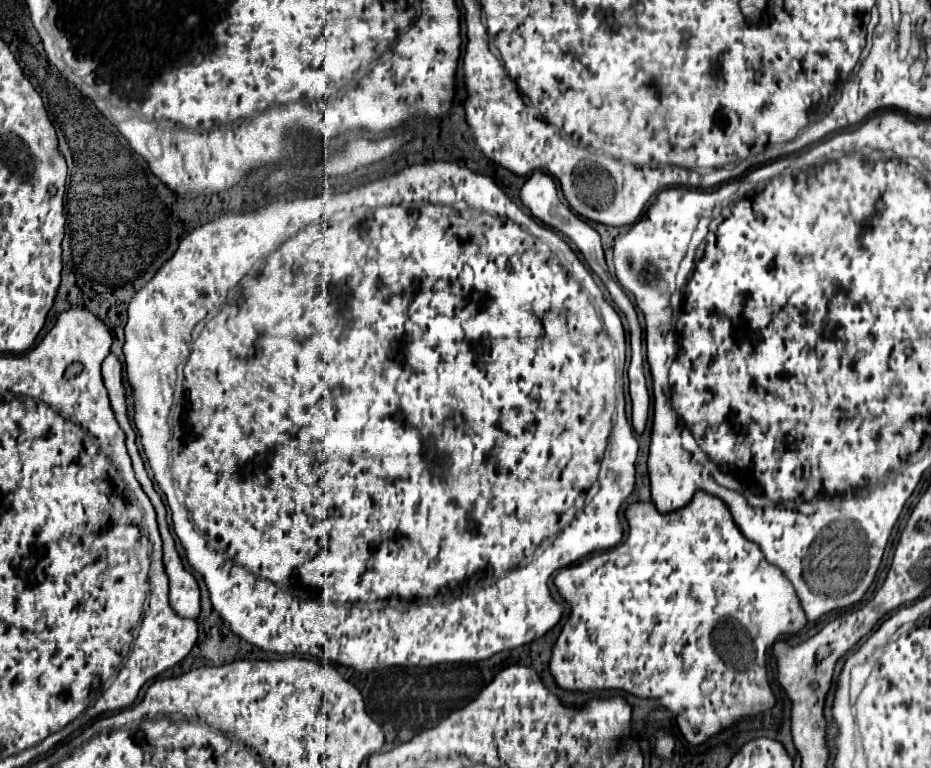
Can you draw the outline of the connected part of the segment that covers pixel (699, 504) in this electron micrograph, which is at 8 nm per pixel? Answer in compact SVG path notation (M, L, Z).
M696 492L694 500L688 506L684 506L676 512L670 512L670 514L660 514L652 502L638 502L638 504L628 506L626 516L628 516L630 532L622 544L618 544L616 548L610 548L610 550L604 550L604 552L596 552L596 554L588 556L584 562L560 570L554 580L562 598L566 602L570 602L570 606L572 606L570 618L564 624L564 628L554 644L554 654L550 660L550 672L556 680L556 684L560 688L582 690L582 692L604 690L604 688L626 690L640 698L658 698L658 700L662 700L662 704L666 708L682 708L682 710L678 710L676 724L678 724L680 732L684 734L684 738L694 746L702 744L710 736L716 736L718 732L722 732L724 728L728 728L730 724L734 724L736 720L740 720L746 714L756 714L766 708L772 708L774 696L772 696L770 683L767 679L766 652L771 650L772 644L780 636L796 634L806 624L806 616L800 610L800 602L796 598L796 592L792 590L792 584L784 578L784 574L780 574L780 570L776 566L766 562L758 544L746 540L744 534L740 534L740 528L734 524L730 510L716 496L710 496L706 492Z

